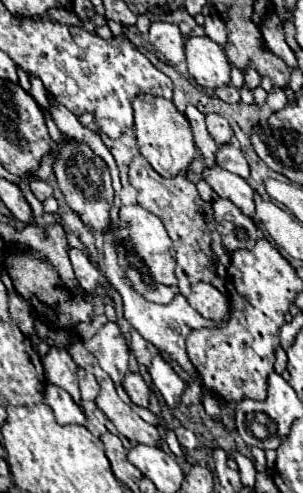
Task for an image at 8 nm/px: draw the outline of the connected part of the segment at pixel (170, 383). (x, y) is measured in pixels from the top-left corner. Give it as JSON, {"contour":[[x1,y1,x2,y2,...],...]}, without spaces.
{"contour":[[156,356,152,360,152,366,150,366,148,372,152,376,154,386,162,394,166,406,168,408,176,408,180,404,180,396,182,396,182,392,184,392,186,386,180,380,180,376,174,372,174,368,168,362,164,362,160,356]]}

